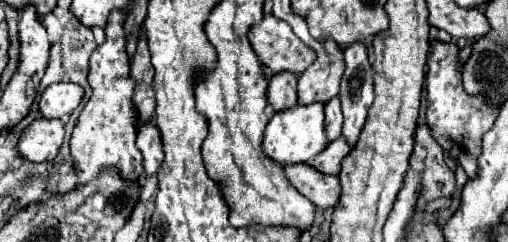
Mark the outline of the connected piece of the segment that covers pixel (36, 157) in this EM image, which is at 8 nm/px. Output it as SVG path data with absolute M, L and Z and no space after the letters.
M34 120L20 136L18 150L28 162L50 162L56 158L64 140L62 120Z

